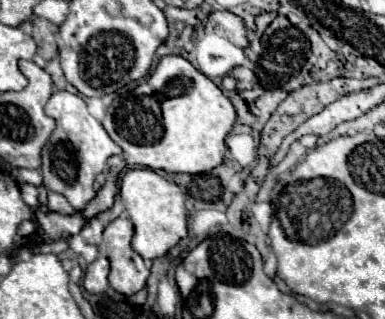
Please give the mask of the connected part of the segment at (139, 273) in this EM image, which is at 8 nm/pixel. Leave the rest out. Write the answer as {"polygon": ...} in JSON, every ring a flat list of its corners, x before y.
{"polygon":[[116,218,104,230,102,250,110,260,110,286,124,294,132,296,144,288,150,270,144,260,130,248,130,240,134,236,134,224,128,218]]}

